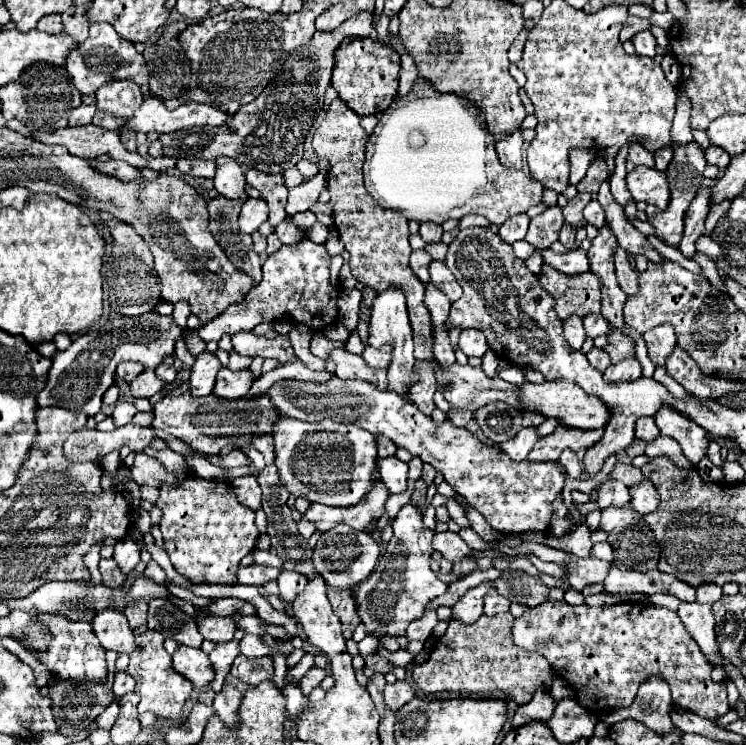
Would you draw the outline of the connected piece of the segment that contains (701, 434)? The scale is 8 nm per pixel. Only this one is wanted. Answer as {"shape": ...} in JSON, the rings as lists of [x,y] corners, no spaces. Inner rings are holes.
{"shape":[[[662,407],[662,411],[658,411],[658,417],[654,419],[662,435],[678,441],[688,461],[698,465],[698,461],[708,455],[708,443],[712,439],[696,423],[690,423],[686,415],[678,415],[678,411],[670,411],[668,407]]]}

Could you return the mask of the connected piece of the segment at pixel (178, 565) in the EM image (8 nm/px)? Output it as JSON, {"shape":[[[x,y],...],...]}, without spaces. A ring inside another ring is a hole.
{"shape":[[[190,477],[178,487],[162,485],[156,505],[162,511],[160,531],[164,537],[164,549],[170,557],[174,569],[182,577],[190,579],[192,583],[236,585],[238,565],[240,565],[242,557],[246,557],[254,549],[260,531],[254,525],[254,511],[250,511],[248,507],[242,507],[242,503],[238,503],[232,485],[224,483],[224,481],[218,483],[218,481],[206,481],[200,477]]]}

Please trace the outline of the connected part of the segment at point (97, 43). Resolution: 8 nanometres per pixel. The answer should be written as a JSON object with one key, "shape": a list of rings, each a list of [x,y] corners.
{"shape":[[[110,23],[90,25],[88,39],[68,55],[66,69],[72,75],[72,81],[82,95],[94,95],[100,85],[116,79],[128,79],[138,85],[148,83],[148,69],[146,69],[144,57],[134,49],[130,41],[122,39]]]}

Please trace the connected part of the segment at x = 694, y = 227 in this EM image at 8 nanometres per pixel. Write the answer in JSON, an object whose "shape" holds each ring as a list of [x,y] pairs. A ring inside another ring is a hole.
{"shape":[[[710,187],[706,189],[700,189],[696,199],[692,201],[692,205],[688,207],[686,211],[686,219],[684,219],[684,235],[682,235],[682,241],[680,241],[680,247],[678,251],[684,255],[684,257],[692,257],[696,253],[696,247],[694,247],[694,241],[702,235],[704,231],[704,219],[708,215],[708,207],[710,207]]]}

